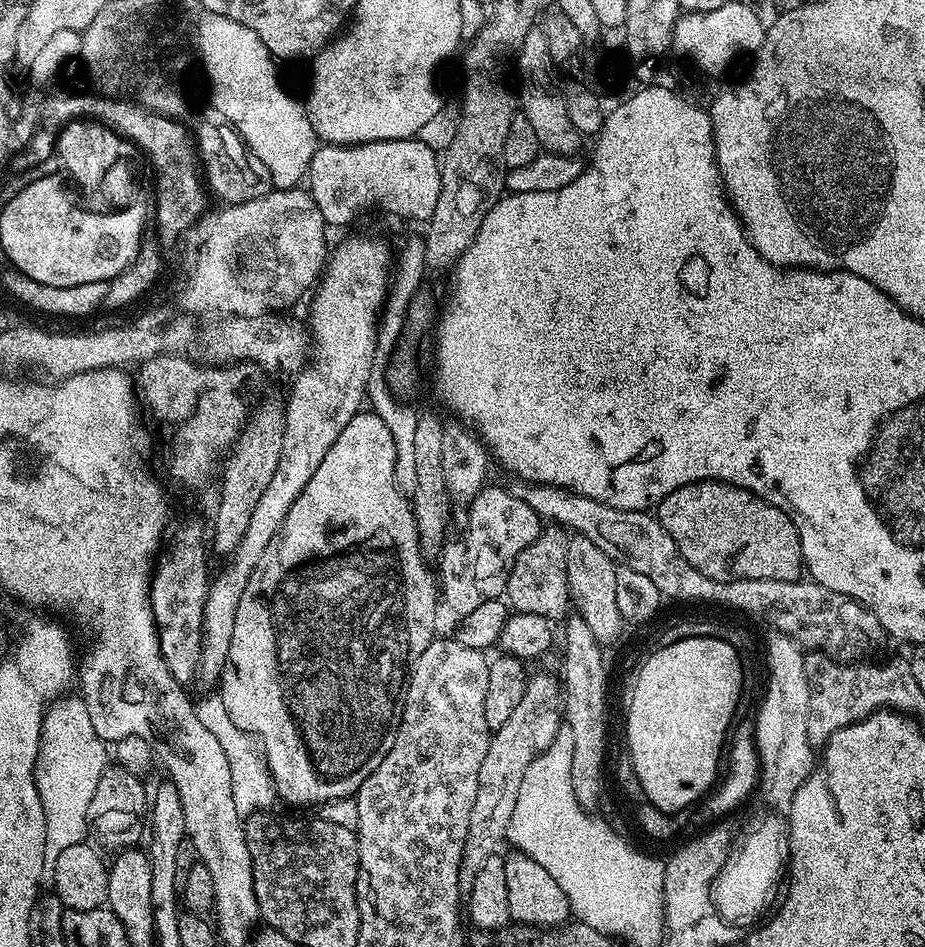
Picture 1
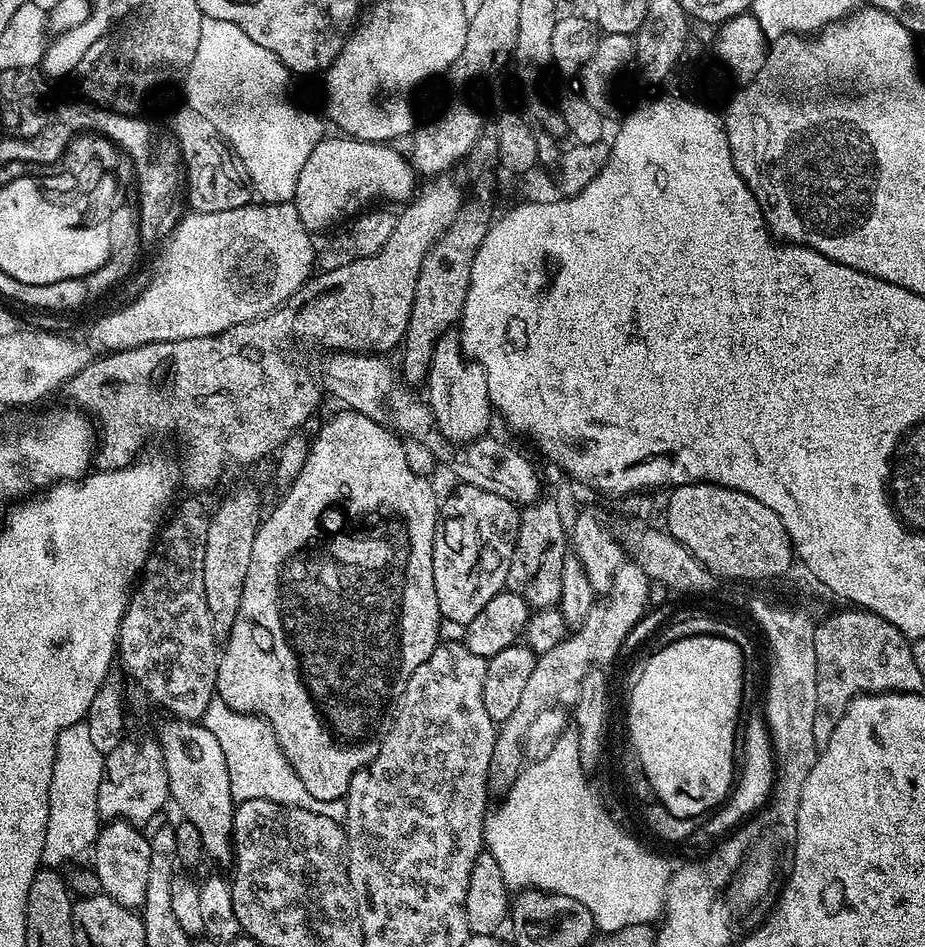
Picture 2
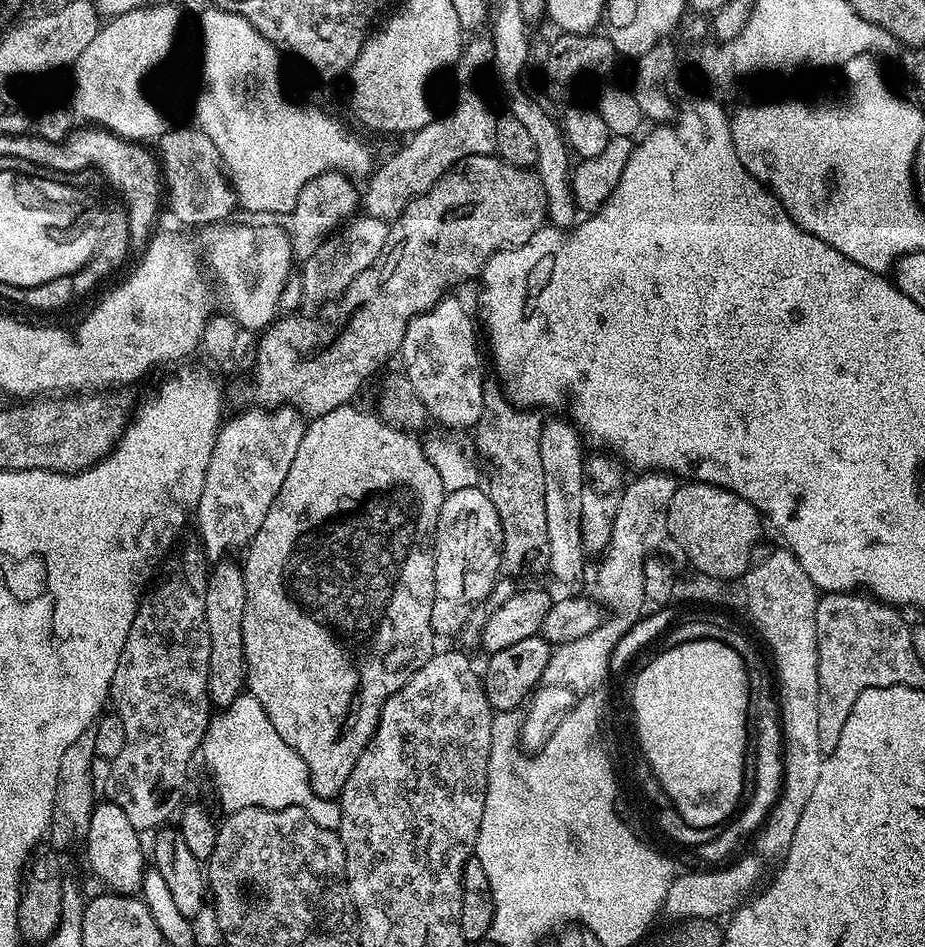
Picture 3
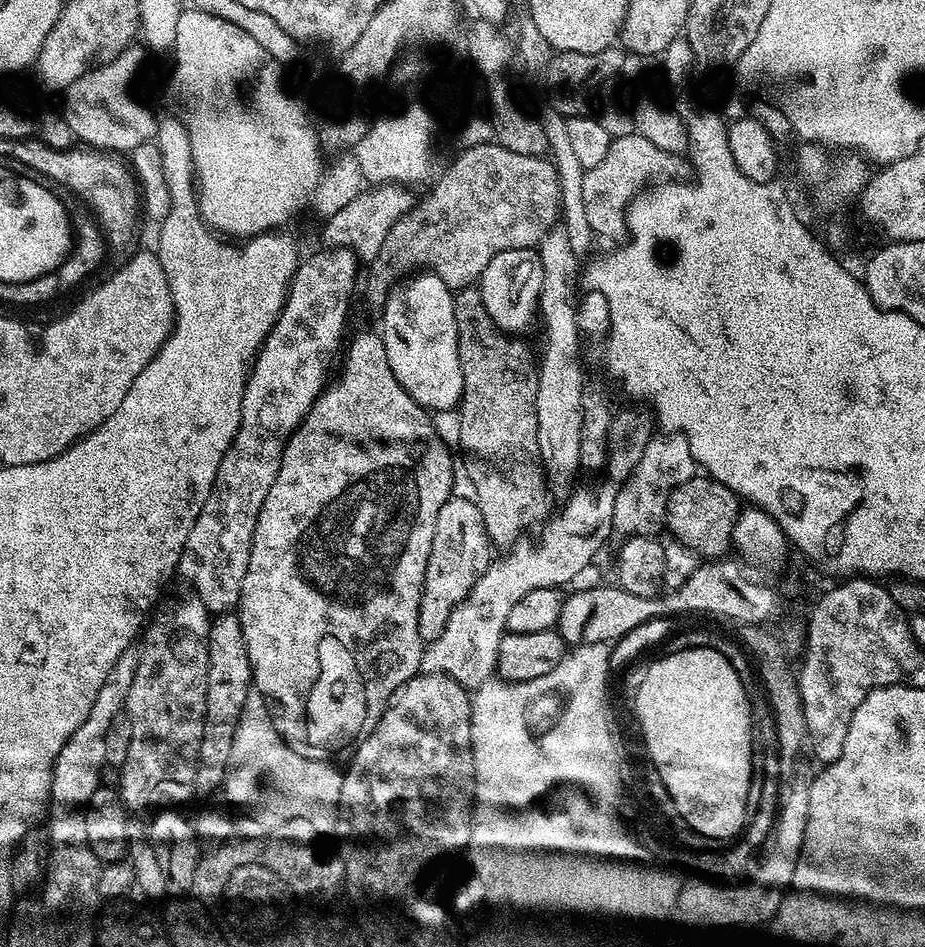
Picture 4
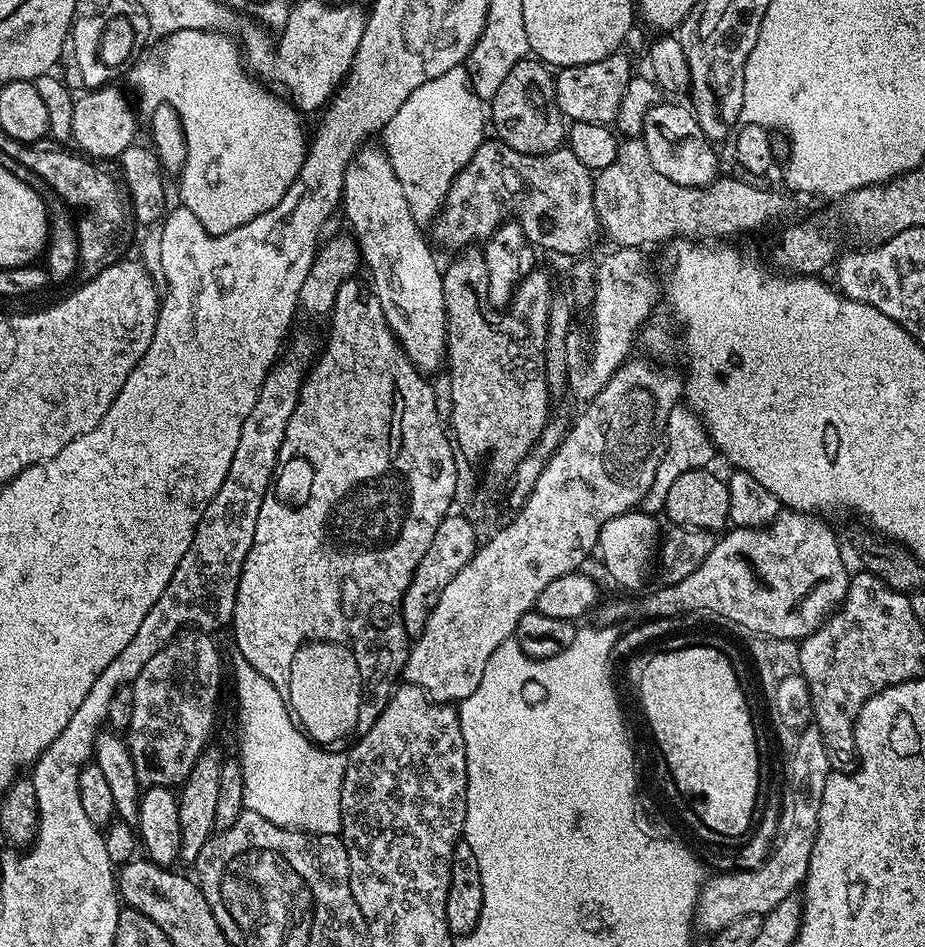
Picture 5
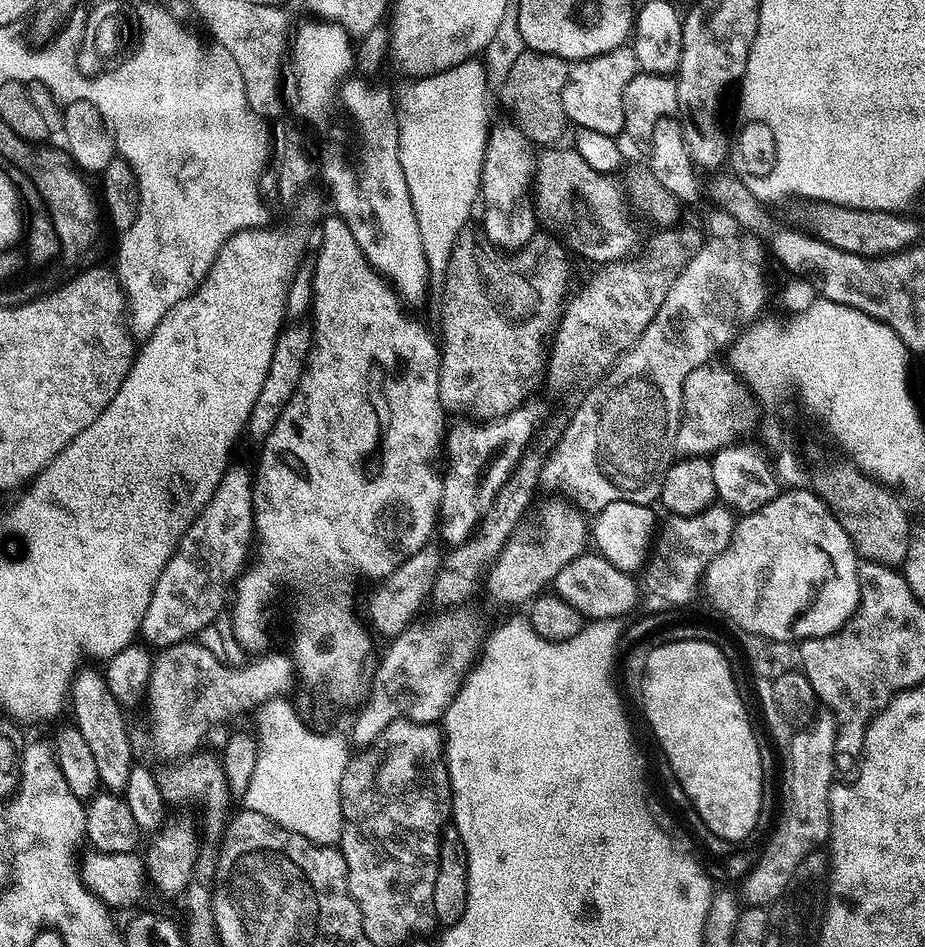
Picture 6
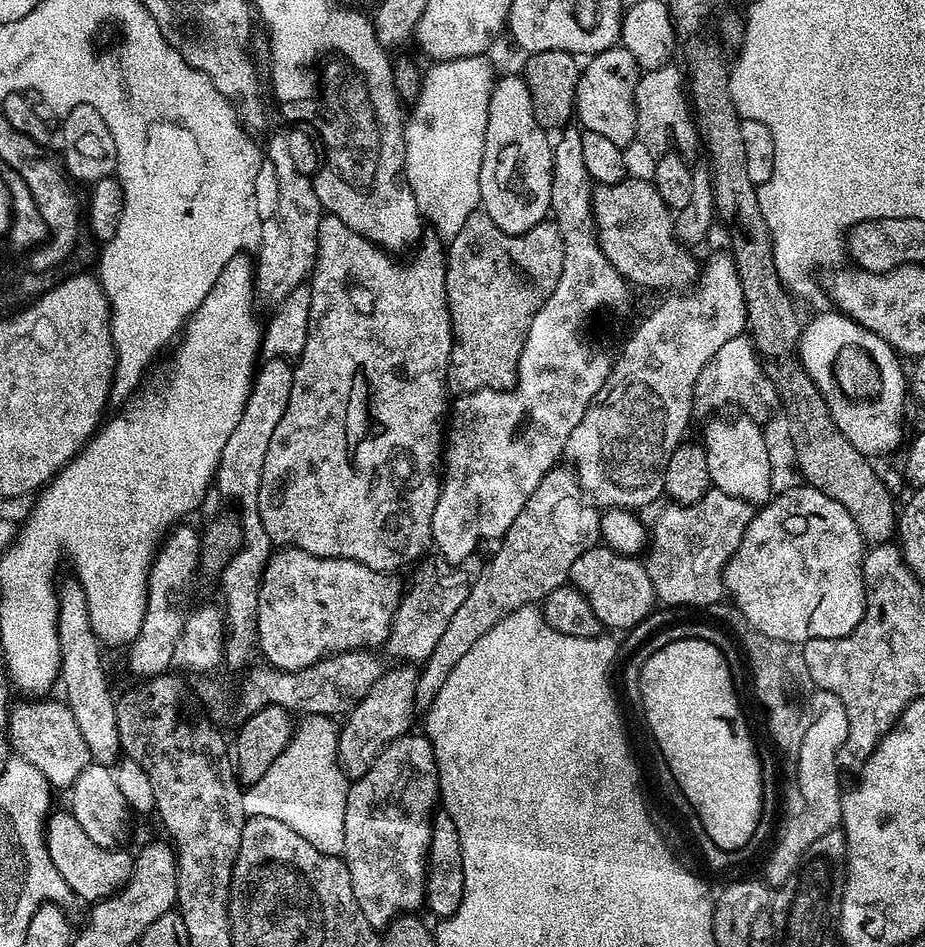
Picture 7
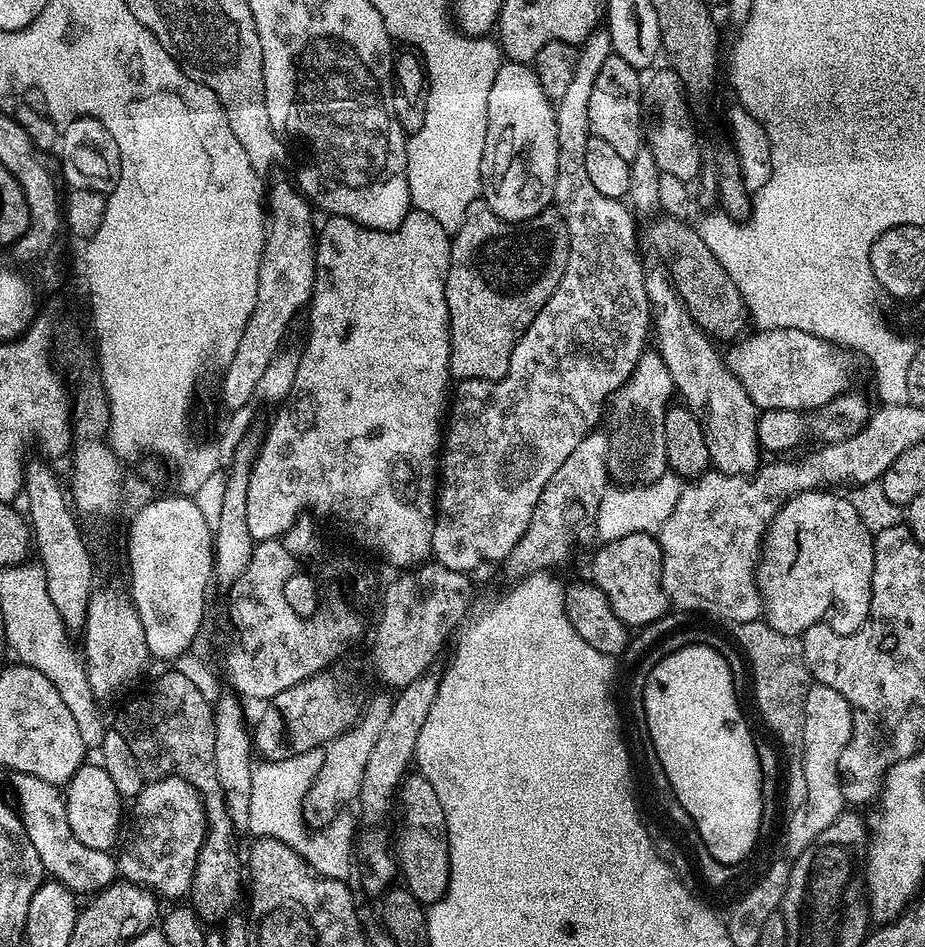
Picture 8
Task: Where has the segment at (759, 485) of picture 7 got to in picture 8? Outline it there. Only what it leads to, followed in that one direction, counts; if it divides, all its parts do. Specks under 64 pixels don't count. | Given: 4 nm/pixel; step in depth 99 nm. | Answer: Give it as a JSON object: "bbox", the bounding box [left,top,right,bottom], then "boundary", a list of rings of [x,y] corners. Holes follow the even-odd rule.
{"bbox":[644,267,762,476],"boundary":[[[649,267],[644,281],[650,320],[654,325],[655,351],[664,359],[666,370],[670,370],[675,391],[684,395],[683,403],[702,426],[706,450],[710,450],[712,459],[711,467],[717,472],[725,472],[727,476],[747,476],[755,472],[762,455],[762,447],[757,440],[758,409],[750,402],[742,384],[734,378],[725,357],[716,353],[717,345],[696,325],[694,318],[690,318],[667,271],[663,267]]]}

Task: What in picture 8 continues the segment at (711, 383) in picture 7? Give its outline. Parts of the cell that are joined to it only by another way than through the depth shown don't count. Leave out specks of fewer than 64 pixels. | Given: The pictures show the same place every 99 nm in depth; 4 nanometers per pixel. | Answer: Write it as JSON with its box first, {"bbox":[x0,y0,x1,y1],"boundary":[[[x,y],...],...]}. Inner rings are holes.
{"bbox":[726,328,854,410],"boundary":[[[793,328],[756,330],[753,336],[747,336],[729,347],[733,348],[726,352],[726,363],[758,410],[823,410],[835,396],[853,387],[854,356],[839,344]]]}

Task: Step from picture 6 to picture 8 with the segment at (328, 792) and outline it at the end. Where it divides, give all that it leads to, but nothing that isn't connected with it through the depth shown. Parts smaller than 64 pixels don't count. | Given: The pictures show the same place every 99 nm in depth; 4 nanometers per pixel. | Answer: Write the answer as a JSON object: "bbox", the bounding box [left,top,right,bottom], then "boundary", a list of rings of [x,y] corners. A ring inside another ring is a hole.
{"bbox":[247,748,358,878],"boundary":[[[311,748],[299,752],[285,760],[264,760],[257,763],[252,770],[254,786],[250,793],[250,822],[247,831],[253,837],[269,836],[286,846],[290,846],[297,854],[303,856],[313,869],[323,871],[336,878],[347,877],[347,872],[354,868],[354,839],[358,834],[357,817],[351,816],[348,810],[339,812],[329,822],[328,827],[310,830],[304,822],[304,799],[318,774],[322,770],[323,748]]]}

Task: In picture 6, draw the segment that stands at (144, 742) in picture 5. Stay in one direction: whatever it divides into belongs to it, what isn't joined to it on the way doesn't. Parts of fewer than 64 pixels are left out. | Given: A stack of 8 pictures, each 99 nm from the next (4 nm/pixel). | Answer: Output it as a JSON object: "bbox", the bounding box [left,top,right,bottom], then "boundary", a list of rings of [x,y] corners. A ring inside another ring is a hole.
{"bbox":[146,642,294,762],"boundary":[[[185,642],[183,644],[175,644],[169,648],[157,651],[155,653],[152,662],[152,673],[148,679],[148,690],[146,693],[146,709],[148,708],[148,728],[152,731],[152,748],[161,756],[162,759],[168,760],[164,762],[179,762],[186,756],[191,756],[201,747],[200,744],[204,740],[204,735],[208,732],[208,727],[212,724],[212,716],[220,716],[223,712],[248,712],[251,713],[254,709],[258,708],[260,705],[264,704],[267,700],[272,700],[275,698],[280,698],[285,695],[284,692],[288,687],[291,686],[292,680],[294,684],[294,665],[292,662],[291,655],[284,654],[284,656],[274,652],[270,656],[265,655],[263,658],[265,660],[260,660],[255,664],[255,662],[249,662],[243,666],[229,666],[224,663],[223,659],[215,651],[211,652],[204,644],[196,644],[200,642]]]}

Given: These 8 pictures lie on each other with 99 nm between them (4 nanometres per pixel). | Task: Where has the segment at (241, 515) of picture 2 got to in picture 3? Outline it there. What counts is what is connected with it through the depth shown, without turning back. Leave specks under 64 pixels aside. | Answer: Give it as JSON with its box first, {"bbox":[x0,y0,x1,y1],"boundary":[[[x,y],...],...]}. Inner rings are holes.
{"bbox":[206,562,248,710],"boundary":[[[220,562],[209,571],[206,586],[206,631],[210,634],[208,698],[223,710],[245,691],[248,667],[242,646],[242,618],[246,614],[246,582],[239,563]]]}

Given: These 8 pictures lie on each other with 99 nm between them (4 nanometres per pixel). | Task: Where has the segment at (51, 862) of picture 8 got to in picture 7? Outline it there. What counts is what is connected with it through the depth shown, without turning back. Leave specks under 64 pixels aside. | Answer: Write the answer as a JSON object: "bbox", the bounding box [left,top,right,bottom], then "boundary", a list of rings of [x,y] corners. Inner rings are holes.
{"bbox":[46,811,133,902],"boundary":[[[53,811],[49,815],[46,821],[46,839],[48,853],[54,866],[58,866],[58,874],[66,878],[66,884],[79,899],[81,896],[87,902],[105,900],[107,896],[116,895],[132,876],[133,853],[98,846],[93,839],[86,836],[86,831],[82,830],[71,811]]]}

